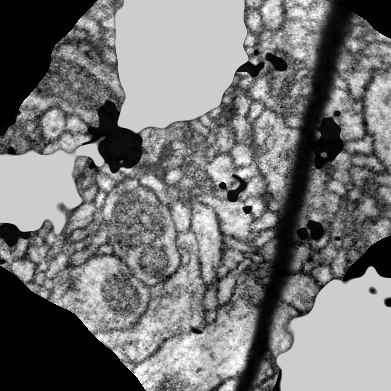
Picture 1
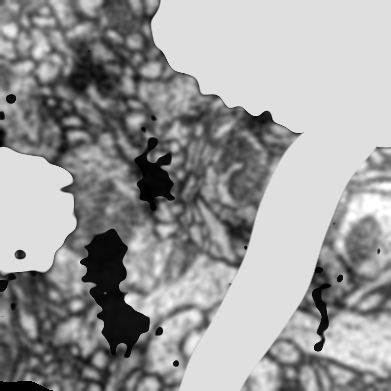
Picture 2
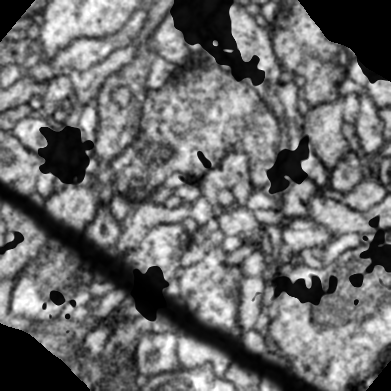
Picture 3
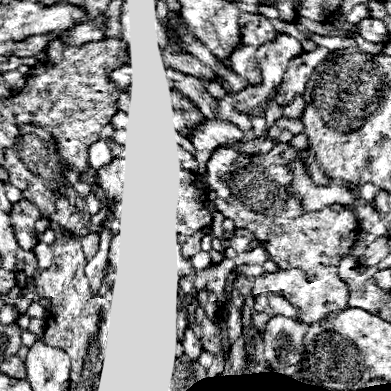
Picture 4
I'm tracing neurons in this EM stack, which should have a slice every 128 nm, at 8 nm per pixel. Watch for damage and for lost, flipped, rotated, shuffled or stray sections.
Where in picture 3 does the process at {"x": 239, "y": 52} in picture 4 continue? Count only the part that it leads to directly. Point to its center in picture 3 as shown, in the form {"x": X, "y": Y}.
{"x": 301, "y": 191}

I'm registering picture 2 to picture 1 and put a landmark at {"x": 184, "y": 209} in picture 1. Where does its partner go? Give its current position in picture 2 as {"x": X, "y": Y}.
{"x": 200, "y": 165}

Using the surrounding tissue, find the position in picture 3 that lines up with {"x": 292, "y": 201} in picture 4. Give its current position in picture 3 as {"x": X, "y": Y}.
{"x": 246, "y": 321}

